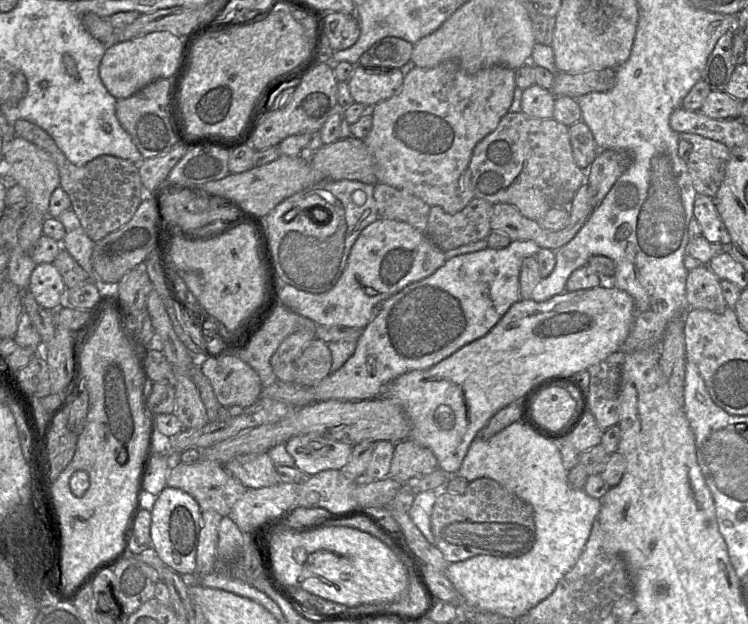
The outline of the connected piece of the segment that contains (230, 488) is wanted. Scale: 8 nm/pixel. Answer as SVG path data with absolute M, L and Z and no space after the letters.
M205 459L194 463L180 462L173 468L168 467L166 486L179 488L190 494L201 510L214 511L222 516L228 516L235 502L248 489L228 472L223 464Z

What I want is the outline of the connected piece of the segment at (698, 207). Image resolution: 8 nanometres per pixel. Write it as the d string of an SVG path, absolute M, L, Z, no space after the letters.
M697 194L693 214L705 239L722 245L731 244L731 236L717 211L713 198Z

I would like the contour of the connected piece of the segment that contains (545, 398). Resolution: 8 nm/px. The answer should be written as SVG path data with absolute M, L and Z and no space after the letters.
M546 387L531 397L527 410L535 425L546 430L556 430L573 414L574 400L561 387Z

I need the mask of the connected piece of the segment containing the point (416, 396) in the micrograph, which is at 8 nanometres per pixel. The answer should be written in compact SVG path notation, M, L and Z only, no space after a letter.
M597 287L573 292L565 291L543 302L536 302L532 299L519 300L510 306L507 312L485 336L463 346L451 356L428 369L413 370L397 377L383 387L383 392L379 396L392 399L403 408L411 423L409 438L429 448L437 459L438 468L448 474L449 477L452 477L455 476L455 472L459 470L463 458L470 444L476 438L478 431L485 426L494 414L505 406L516 402L518 397L520 397L534 382L554 374L575 374L579 371L587 370L589 367L606 359L612 353L617 352L628 338L634 323L634 318L635 303L633 298L627 292L613 287Z

